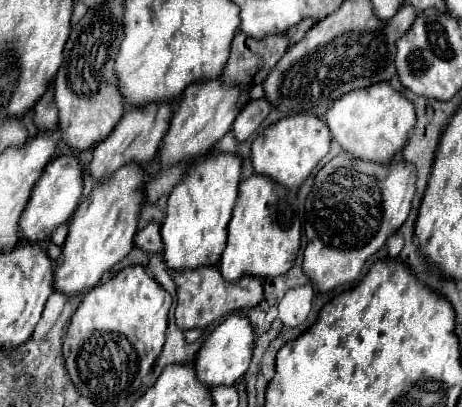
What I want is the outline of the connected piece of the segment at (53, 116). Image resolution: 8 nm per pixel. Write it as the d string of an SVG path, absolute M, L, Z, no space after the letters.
M52 87L42 95L34 107L34 123L40 131L54 131L58 125L58 109L54 107Z

